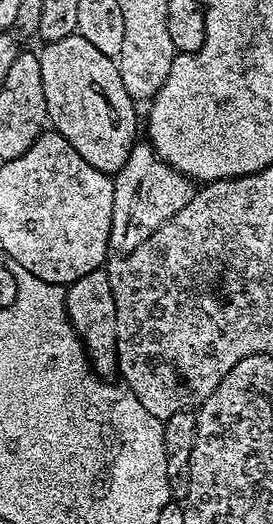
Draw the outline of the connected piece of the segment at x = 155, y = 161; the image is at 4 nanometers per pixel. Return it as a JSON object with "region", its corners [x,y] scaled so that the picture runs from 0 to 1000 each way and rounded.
{"region":[[[538,269],[498,271],[458,315],[421,330],[414,340],[414,422],[403,426],[403,464],[410,477],[432,485],[465,485],[487,475],[502,475],[502,468],[516,468],[516,460],[546,460],[546,452],[560,445],[575,445],[575,437],[590,437],[590,429],[604,429],[604,422],[619,422],[619,414],[663,406],[663,399],[678,399],[678,391],[692,391],[692,384],[707,384],[722,363],[718,351],[689,334],[670,334],[648,323],[619,317]]]}

